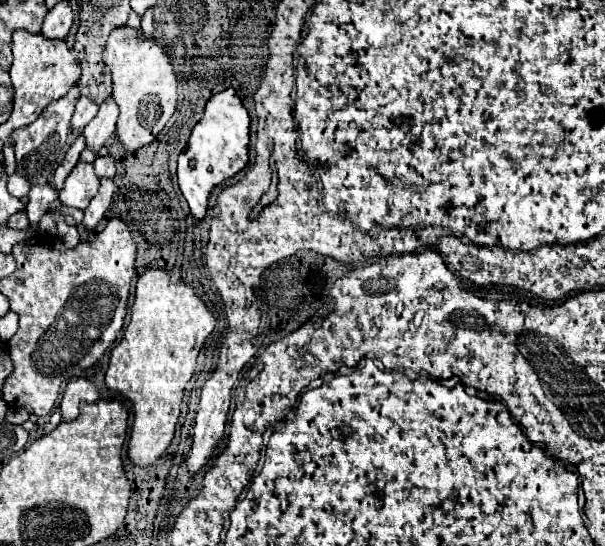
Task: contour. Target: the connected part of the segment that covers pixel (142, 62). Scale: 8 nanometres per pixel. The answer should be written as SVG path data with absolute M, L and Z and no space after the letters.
M121 26L115 28L107 38L103 62L111 70L113 100L121 110L117 120L117 136L125 150L139 150L155 140L177 106L177 78L169 54L155 38L143 36L139 30L129 26Z

